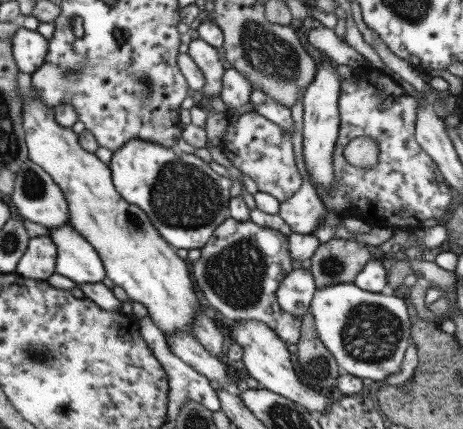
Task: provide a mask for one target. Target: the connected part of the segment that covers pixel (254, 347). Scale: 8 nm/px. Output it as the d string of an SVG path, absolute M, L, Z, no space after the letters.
M248 319L248 321L242 321L242 323L234 322L234 325L230 325L229 336L232 338L233 343L242 348L242 375L256 379L258 387L281 395L305 407L308 411L322 413L323 409L329 404L326 396L318 394L318 392L308 388L298 380L292 368L290 354L286 350L286 344L272 329L262 323L256 323L256 321Z

